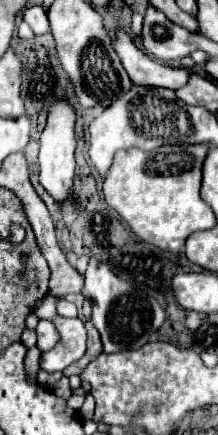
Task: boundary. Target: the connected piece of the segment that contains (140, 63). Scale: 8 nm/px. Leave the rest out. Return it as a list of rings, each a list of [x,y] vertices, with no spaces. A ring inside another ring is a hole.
[[[120,31],[116,33],[116,53],[120,55],[120,61],[130,75],[130,79],[136,85],[152,85],[152,87],[166,87],[166,89],[178,89],[188,83],[190,71],[184,67],[170,67],[166,63],[160,63],[152,57],[148,57],[144,51],[140,51],[128,33]]]

